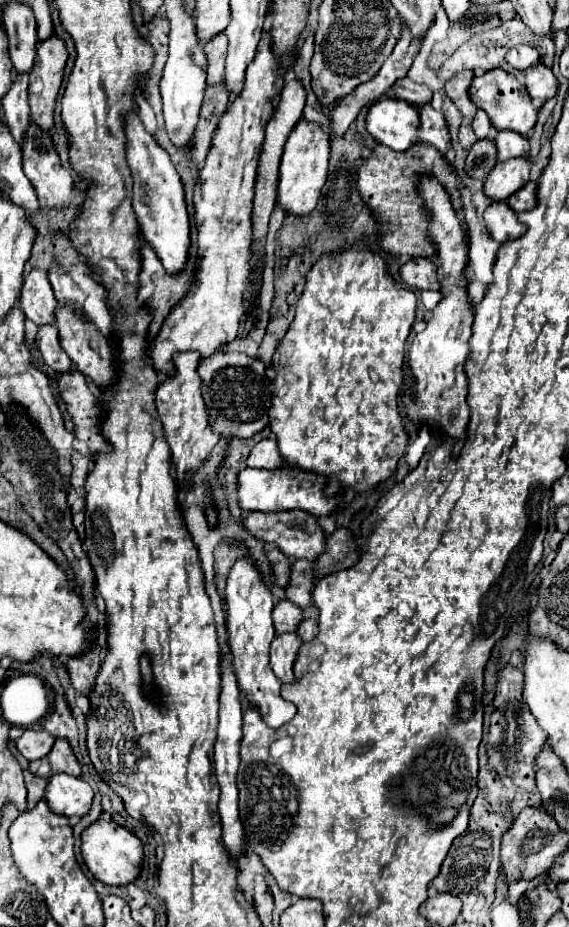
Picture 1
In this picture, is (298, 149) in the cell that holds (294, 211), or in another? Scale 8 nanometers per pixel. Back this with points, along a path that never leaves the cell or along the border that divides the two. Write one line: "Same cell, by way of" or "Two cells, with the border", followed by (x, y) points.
Same cell, by way of (308, 179)

